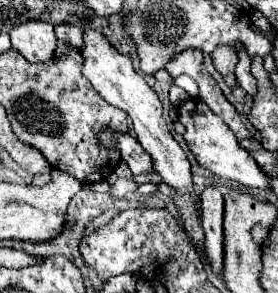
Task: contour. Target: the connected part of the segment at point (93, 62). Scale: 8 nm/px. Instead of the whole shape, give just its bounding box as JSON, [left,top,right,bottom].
[81,30,209,262]

